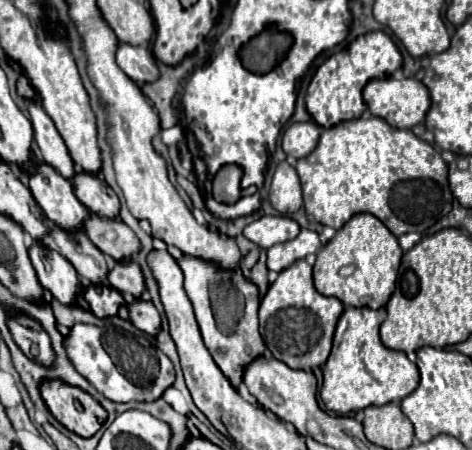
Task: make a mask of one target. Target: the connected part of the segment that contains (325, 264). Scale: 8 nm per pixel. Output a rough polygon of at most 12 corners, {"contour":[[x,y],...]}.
{"contour":[[356,214],[318,250],[314,286],[344,306],[382,308],[398,238]]}

